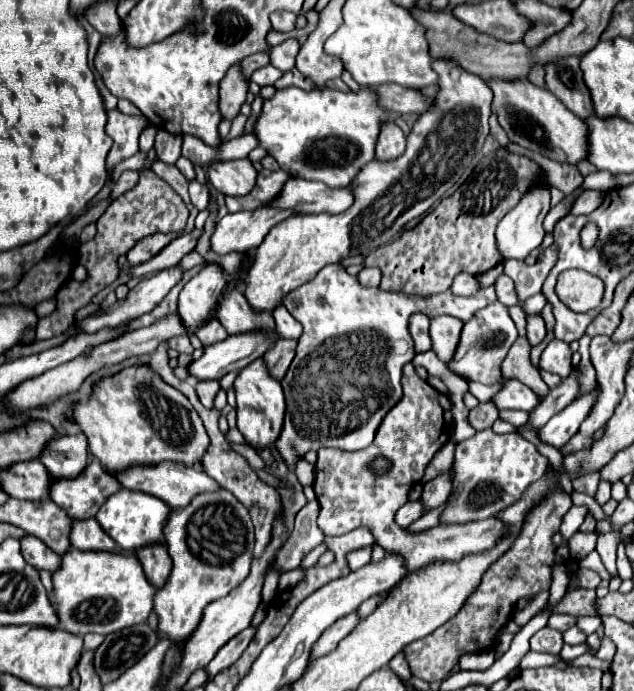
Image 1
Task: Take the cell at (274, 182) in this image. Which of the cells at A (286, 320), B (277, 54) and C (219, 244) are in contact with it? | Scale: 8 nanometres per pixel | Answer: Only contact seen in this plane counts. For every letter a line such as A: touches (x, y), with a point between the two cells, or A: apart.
A: apart
B: apart
C: touches (249, 210)

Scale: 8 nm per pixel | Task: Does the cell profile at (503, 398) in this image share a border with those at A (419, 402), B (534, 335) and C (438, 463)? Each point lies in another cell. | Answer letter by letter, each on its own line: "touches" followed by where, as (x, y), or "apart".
A: apart
B: apart
C: apart

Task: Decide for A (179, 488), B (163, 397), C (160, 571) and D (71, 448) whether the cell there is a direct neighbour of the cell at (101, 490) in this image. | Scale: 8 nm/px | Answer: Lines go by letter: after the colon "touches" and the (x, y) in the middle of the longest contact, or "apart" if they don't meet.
A: touches (117, 480)
B: touches (99, 462)
C: apart
D: touches (72, 477)

